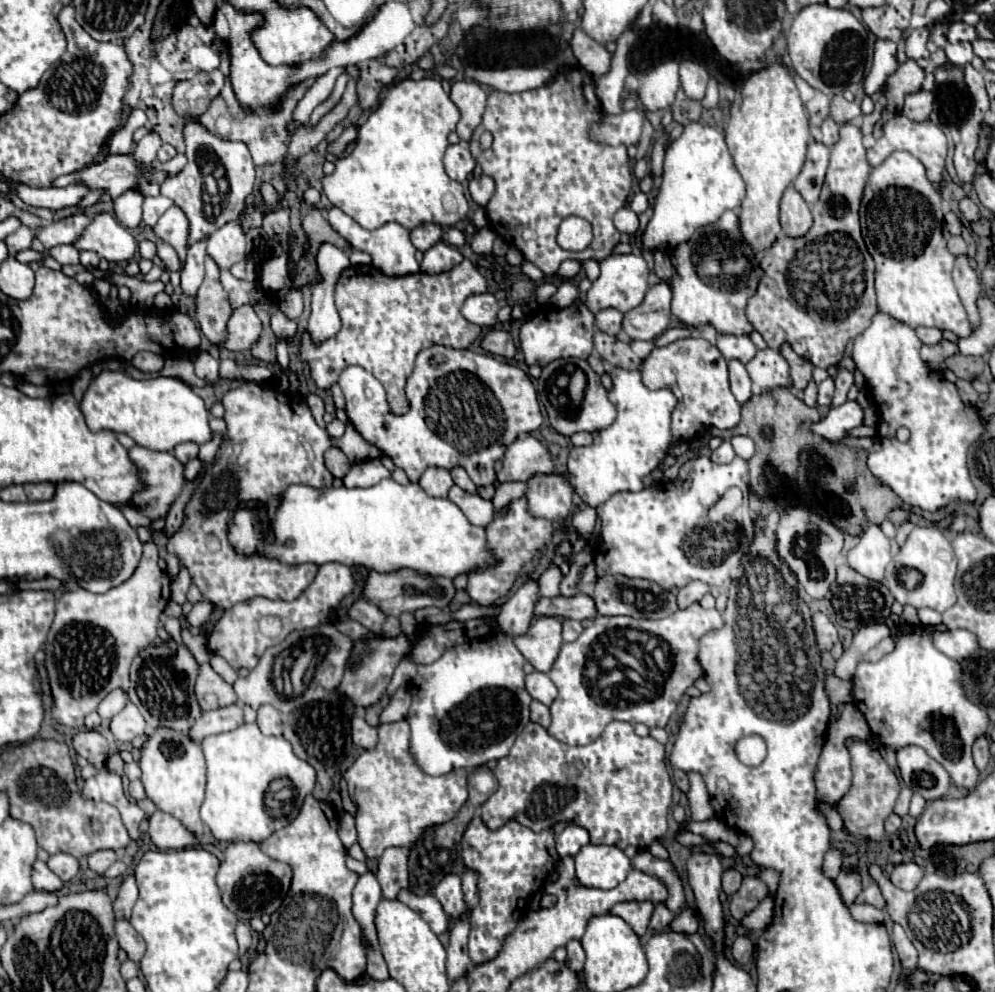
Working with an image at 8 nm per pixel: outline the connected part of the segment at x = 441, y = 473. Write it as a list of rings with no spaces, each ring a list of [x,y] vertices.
[[[429,467],[421,479],[419,479],[419,485],[423,487],[423,491],[431,497],[447,497],[449,489],[453,487],[453,479],[449,475],[447,469],[441,469],[441,467]]]

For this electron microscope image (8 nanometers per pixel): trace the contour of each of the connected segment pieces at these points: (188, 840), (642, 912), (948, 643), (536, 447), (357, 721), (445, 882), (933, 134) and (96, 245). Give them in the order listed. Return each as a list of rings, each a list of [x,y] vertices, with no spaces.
[[[155,811],[149,819],[149,839],[157,849],[185,849],[195,843],[195,835],[187,831],[173,815]]]
[[[617,903],[611,913],[625,919],[631,929],[641,937],[645,931],[647,931],[647,925],[649,925],[649,919],[653,915],[653,903]]]
[[[953,629],[945,633],[937,633],[933,635],[933,641],[935,641],[935,647],[951,659],[969,659],[979,649],[975,635],[971,635],[971,631],[967,629]]]
[[[523,435],[507,447],[503,457],[503,469],[497,475],[501,483],[505,481],[525,481],[535,473],[553,473],[555,465],[547,449],[531,435]]]
[[[359,713],[353,717],[351,721],[351,737],[353,743],[363,747],[363,749],[371,749],[377,743],[377,727],[371,727]]]
[[[447,873],[439,885],[435,887],[435,897],[441,901],[445,913],[451,919],[459,919],[461,913],[465,911],[465,901],[463,901],[463,891],[461,891],[461,877],[455,873]]]
[[[903,113],[893,115],[885,127],[883,127],[883,135],[881,139],[877,139],[877,143],[867,151],[867,159],[873,167],[881,165],[885,161],[885,157],[889,157],[893,151],[909,151],[911,155],[915,155],[925,167],[927,167],[927,175],[929,179],[937,185],[937,189],[941,189],[941,177],[943,177],[943,169],[945,169],[945,157],[947,157],[947,139],[943,135],[943,131],[933,125],[929,119],[923,123],[915,123],[911,119],[907,119]]]
[[[99,213],[87,225],[87,231],[75,239],[75,249],[95,251],[107,261],[129,261],[137,253],[137,241],[131,231],[123,227],[111,213]]]

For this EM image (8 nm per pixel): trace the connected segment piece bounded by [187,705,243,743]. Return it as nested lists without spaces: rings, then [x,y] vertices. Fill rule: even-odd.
[[[229,705],[229,707],[205,711],[199,717],[199,723],[195,723],[195,727],[191,727],[191,731],[187,735],[195,743],[201,743],[207,735],[231,731],[231,729],[239,727],[241,723],[243,723],[243,709],[239,705]]]

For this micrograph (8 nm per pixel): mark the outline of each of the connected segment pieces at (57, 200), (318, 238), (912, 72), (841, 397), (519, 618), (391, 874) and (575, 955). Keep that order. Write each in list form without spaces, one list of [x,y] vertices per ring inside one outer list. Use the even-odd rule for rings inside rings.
[[[71,183],[71,187],[55,189],[33,189],[29,185],[17,185],[17,195],[23,199],[23,203],[31,207],[47,207],[47,209],[63,209],[77,205],[89,191],[87,187],[79,187],[79,183]]]
[[[317,209],[309,211],[309,215],[303,219],[303,229],[305,229],[305,233],[309,235],[311,253],[313,253],[313,255],[319,251],[319,247],[321,247],[323,243],[331,243],[331,245],[335,245],[335,247],[339,247],[339,249],[343,249],[343,251],[349,251],[349,249],[351,249],[349,243],[347,243],[339,233],[335,233],[335,231],[331,229],[331,225],[323,219],[323,215],[321,215]]]
[[[907,59],[905,65],[901,65],[899,71],[885,83],[883,93],[887,97],[887,111],[897,113],[899,109],[903,109],[903,99],[907,95],[913,95],[915,91],[921,91],[923,79],[925,71],[913,59]]]
[[[837,367],[837,377],[835,377],[835,397],[833,397],[833,405],[841,405],[847,401],[847,391],[853,385],[853,373]]]
[[[529,579],[501,607],[501,613],[497,615],[499,631],[503,631],[503,633],[507,633],[511,637],[523,635],[531,625],[537,601],[539,601],[539,585],[537,585],[537,581]]]
[[[399,847],[387,849],[379,859],[377,881],[383,889],[387,899],[395,899],[397,893],[409,885],[409,871],[407,871],[407,851]]]
[[[573,939],[567,943],[567,967],[573,969],[575,973],[583,971],[583,963],[585,963],[585,951],[581,947],[581,941]]]

